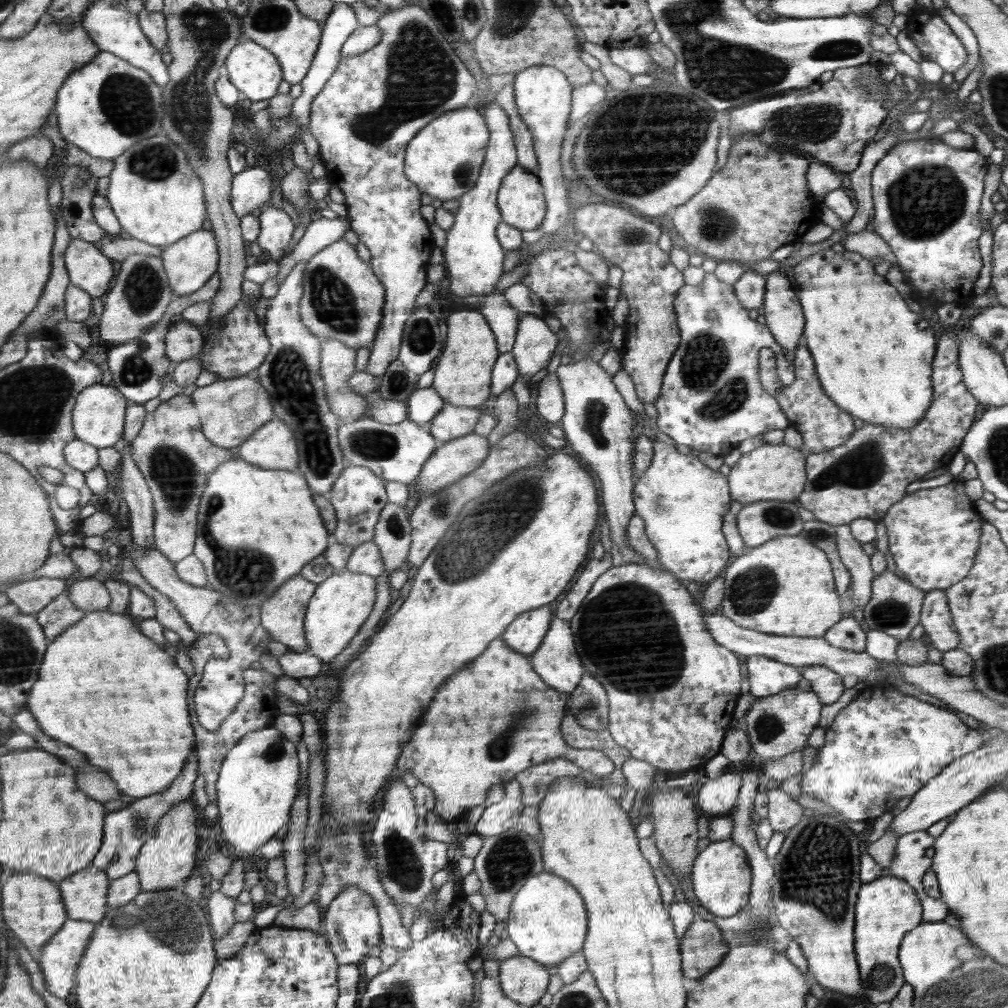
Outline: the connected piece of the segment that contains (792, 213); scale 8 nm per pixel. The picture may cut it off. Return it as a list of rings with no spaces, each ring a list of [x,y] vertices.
[[[753,135],[740,138],[729,150],[727,162],[718,174],[710,178],[705,188],[685,205],[672,210],[673,227],[684,238],[691,251],[707,254],[717,261],[738,261],[754,265],[758,261],[768,259],[778,246],[794,244],[794,240],[800,240],[810,228],[821,223],[818,220],[818,204],[812,191],[808,190],[806,181],[810,162],[806,157],[786,158],[786,174],[780,174],[784,172],[784,164],[780,160],[780,153],[778,158],[768,158],[768,154],[772,152],[774,152],[772,147]]]

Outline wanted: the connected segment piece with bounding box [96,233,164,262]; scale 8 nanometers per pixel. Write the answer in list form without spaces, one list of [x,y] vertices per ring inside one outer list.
[[[108,233],[104,239],[98,241],[96,246],[100,247],[106,255],[116,261],[125,261],[136,253],[163,256],[164,251],[160,246],[144,242],[138,238],[121,238],[118,235]]]

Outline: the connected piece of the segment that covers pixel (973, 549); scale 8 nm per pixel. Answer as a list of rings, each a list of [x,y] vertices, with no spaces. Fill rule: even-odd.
[[[956,480],[931,489],[919,489],[906,495],[888,510],[882,522],[887,528],[888,548],[894,557],[896,568],[909,584],[925,593],[948,589],[968,577],[973,569],[978,554],[978,543],[985,526],[985,521],[977,512],[976,502],[971,501],[964,490],[964,482]]]

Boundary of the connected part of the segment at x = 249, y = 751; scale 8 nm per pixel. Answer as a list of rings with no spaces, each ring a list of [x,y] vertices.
[[[269,726],[246,736],[230,751],[218,781],[219,824],[222,836],[241,856],[258,852],[262,844],[290,822],[288,812],[298,794],[298,758],[294,742]]]

